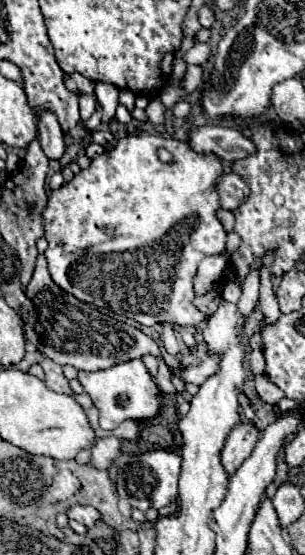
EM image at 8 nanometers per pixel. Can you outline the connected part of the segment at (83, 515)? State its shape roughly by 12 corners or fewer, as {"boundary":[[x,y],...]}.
{"boundary":[[72,506],[68,518],[94,528],[102,514],[92,506]]}

